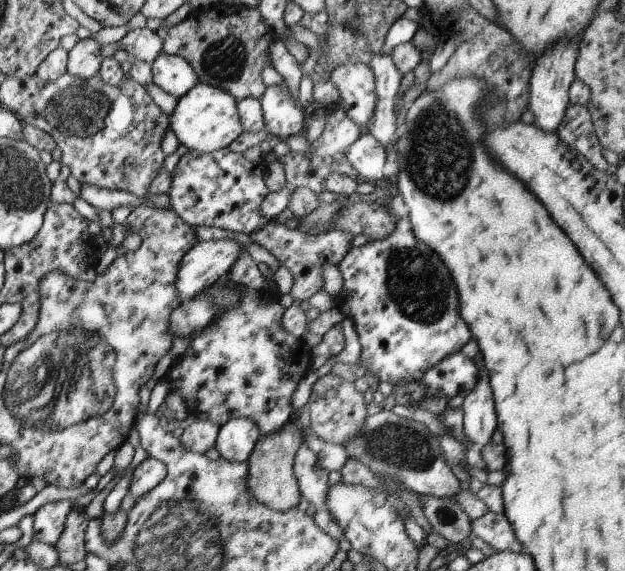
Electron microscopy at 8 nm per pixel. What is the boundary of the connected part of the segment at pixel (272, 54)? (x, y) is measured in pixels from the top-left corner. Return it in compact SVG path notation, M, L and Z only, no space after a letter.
M280 39L272 40L267 49L267 56L272 68L283 79L290 97L301 107L297 102L297 89L302 73L295 59L288 53Z

